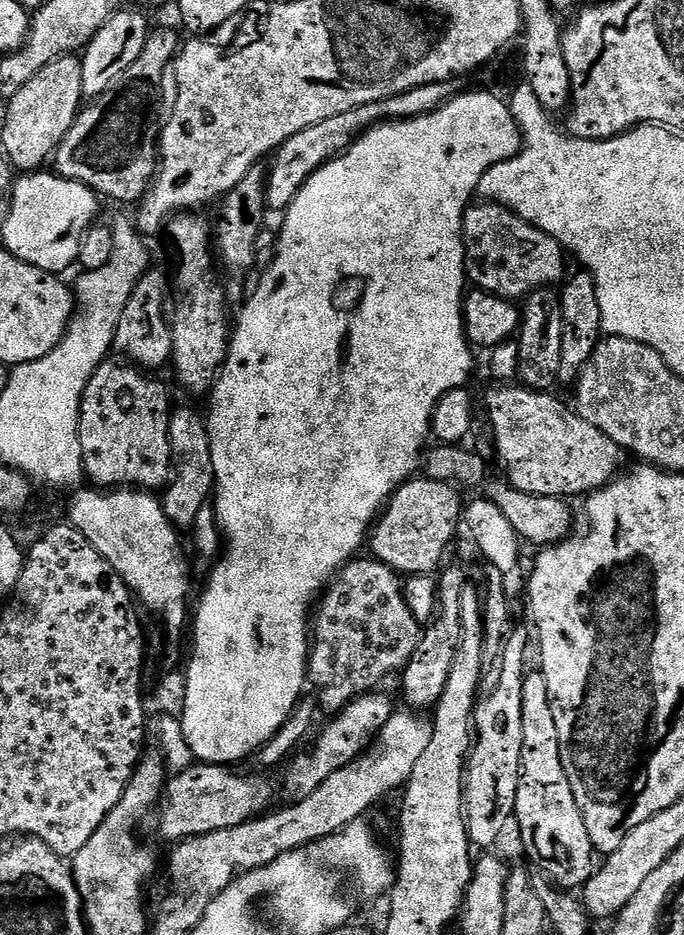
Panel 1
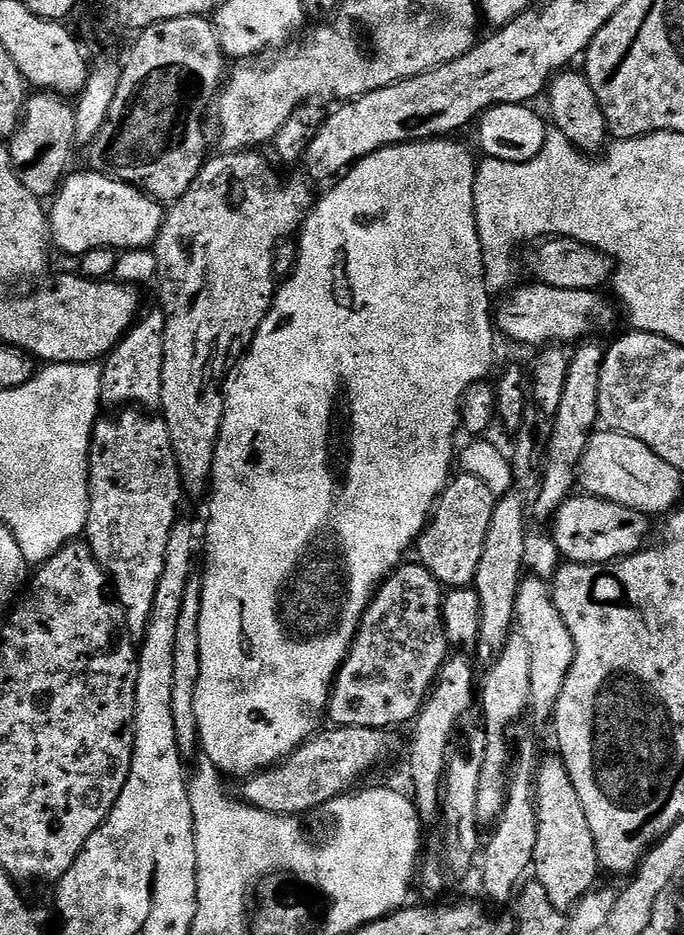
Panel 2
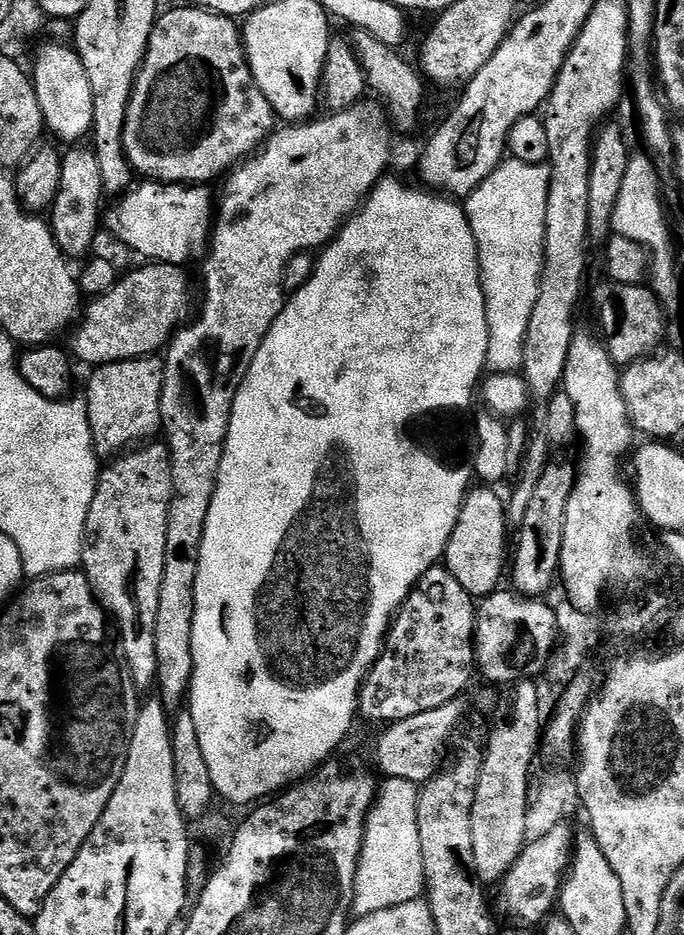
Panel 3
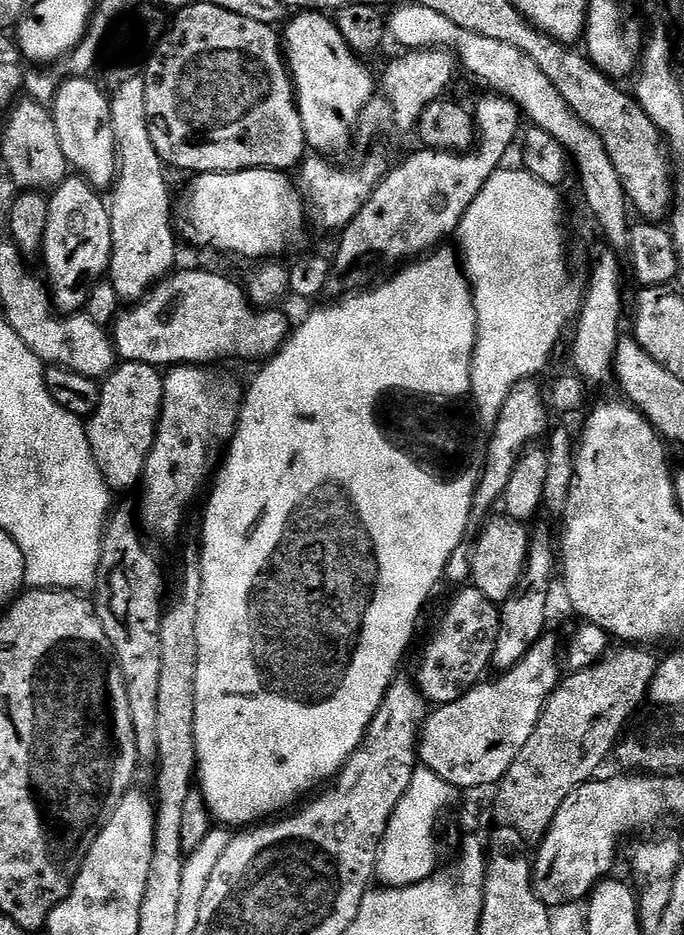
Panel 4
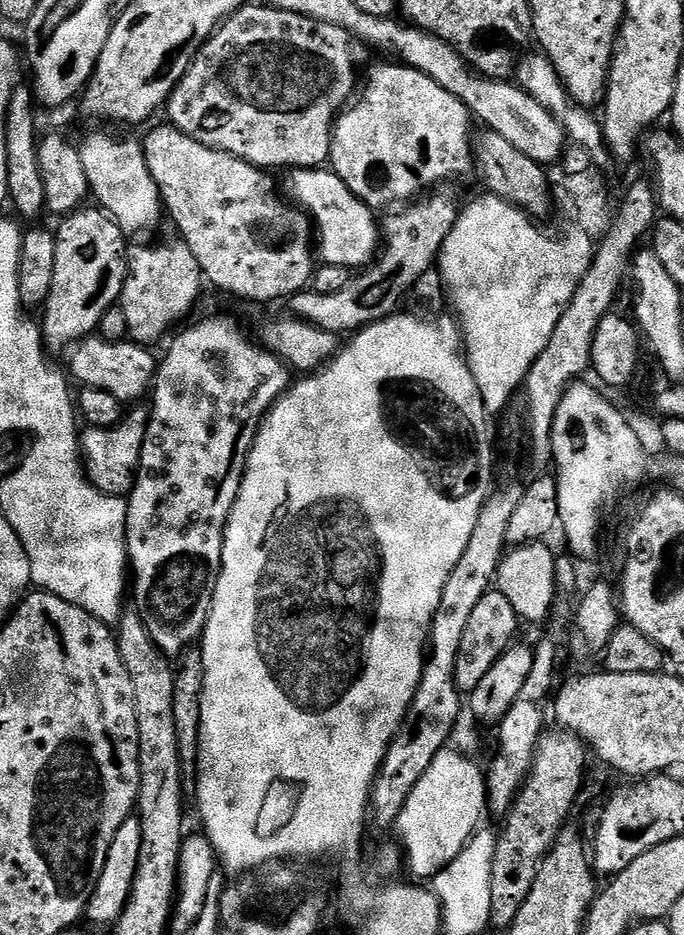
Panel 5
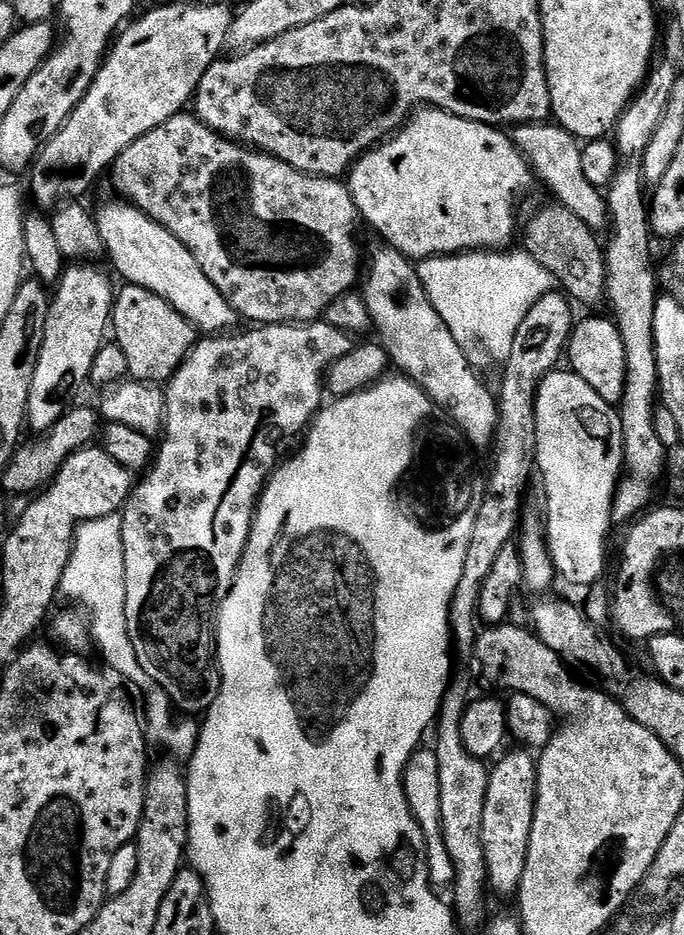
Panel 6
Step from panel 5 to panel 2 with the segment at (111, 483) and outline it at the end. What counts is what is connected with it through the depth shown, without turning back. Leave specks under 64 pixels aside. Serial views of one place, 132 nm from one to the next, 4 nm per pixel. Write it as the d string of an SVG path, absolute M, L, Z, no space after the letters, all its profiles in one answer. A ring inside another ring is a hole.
M159 310L145 311L132 328L118 342L116 349L108 353L100 369L100 399L105 405L148 406L155 405L160 398L162 386L162 358L164 357L164 313Z

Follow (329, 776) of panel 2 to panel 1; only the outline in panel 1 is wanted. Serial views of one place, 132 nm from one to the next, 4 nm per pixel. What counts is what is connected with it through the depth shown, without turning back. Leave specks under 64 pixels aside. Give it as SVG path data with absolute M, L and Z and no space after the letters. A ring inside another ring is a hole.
M193 762L186 770L169 775L158 801L161 834L171 842L181 842L240 826L267 813L273 807L271 782L264 776L243 776L232 771L236 770L222 764Z

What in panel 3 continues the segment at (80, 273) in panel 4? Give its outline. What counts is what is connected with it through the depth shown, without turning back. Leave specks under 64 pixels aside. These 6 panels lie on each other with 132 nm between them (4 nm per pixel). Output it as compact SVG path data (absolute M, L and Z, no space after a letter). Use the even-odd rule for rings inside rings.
M72 146L67 149L68 153L63 153L60 162L62 182L58 186L58 198L50 209L50 227L58 246L72 258L84 255L87 257L93 251L91 248L96 240L96 231L102 228L100 203L106 200L102 170L98 166L95 151L91 147L82 147L84 146Z

